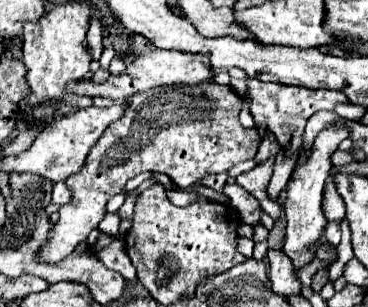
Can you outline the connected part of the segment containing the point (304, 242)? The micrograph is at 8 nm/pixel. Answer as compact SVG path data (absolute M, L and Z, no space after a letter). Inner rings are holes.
M334 123L328 125L326 129L322 129L318 133L318 137L314 139L312 147L310 147L310 157L306 163L302 163L300 167L296 167L292 171L292 177L288 181L286 187L286 219L288 219L288 227L286 227L286 243L284 243L284 253L294 261L294 267L300 269L306 263L310 263L316 253L310 251L312 245L316 243L316 239L322 237L324 233L324 225L326 225L326 217L322 213L322 189L326 183L326 177L330 175L332 169L332 153L338 149L338 145L350 135L350 129L344 123Z

